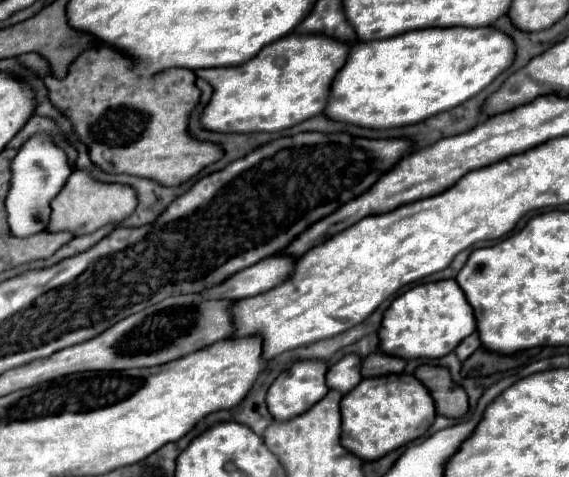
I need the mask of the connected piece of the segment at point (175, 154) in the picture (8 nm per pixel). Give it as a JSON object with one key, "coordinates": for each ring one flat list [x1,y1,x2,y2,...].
{"coordinates":[[91,48,85,50,71,66,63,80,55,78,47,60,41,54,29,52,19,56,19,62,27,68,33,68,43,78,51,102,73,120,73,128,81,142,87,144,89,156,95,164,99,164,105,172,111,174,131,174,153,178,163,186,177,186,187,182,191,176,199,174,205,166,217,162,223,156,223,148,215,142,203,142,189,134,187,122,193,108,199,104,199,88,195,86,195,74,187,68,169,68,153,74,151,78,137,76,133,80,133,60,107,48]]}

